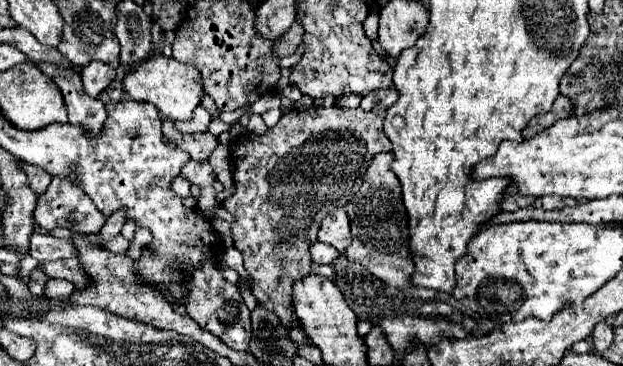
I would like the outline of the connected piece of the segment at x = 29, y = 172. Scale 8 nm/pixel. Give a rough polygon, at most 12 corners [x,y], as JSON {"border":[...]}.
{"border":[[21,163],[33,193],[41,195],[51,181],[45,169]]}

